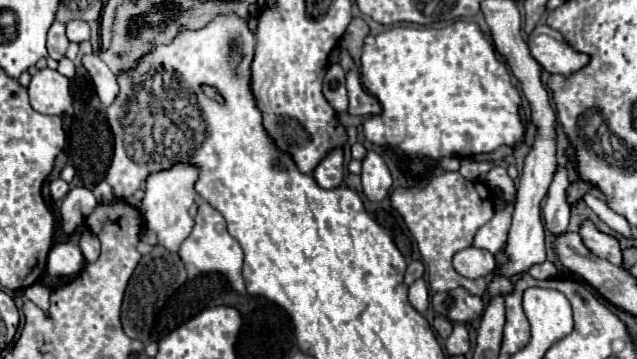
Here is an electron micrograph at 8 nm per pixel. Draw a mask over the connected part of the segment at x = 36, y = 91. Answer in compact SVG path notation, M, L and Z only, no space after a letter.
M41 69L33 75L29 85L29 101L35 111L45 115L70 113L73 98L67 77L53 69Z

